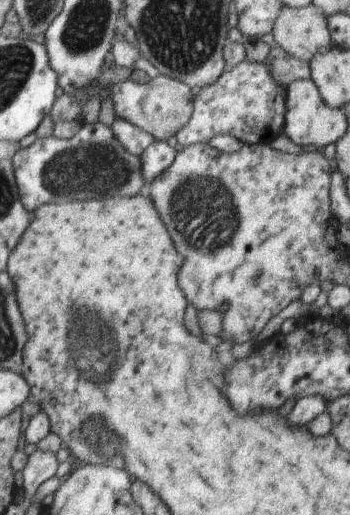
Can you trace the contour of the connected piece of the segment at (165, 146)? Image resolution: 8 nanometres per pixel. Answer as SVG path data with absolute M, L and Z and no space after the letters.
M154 141L140 157L144 180L151 184L174 164L177 152L166 141Z

